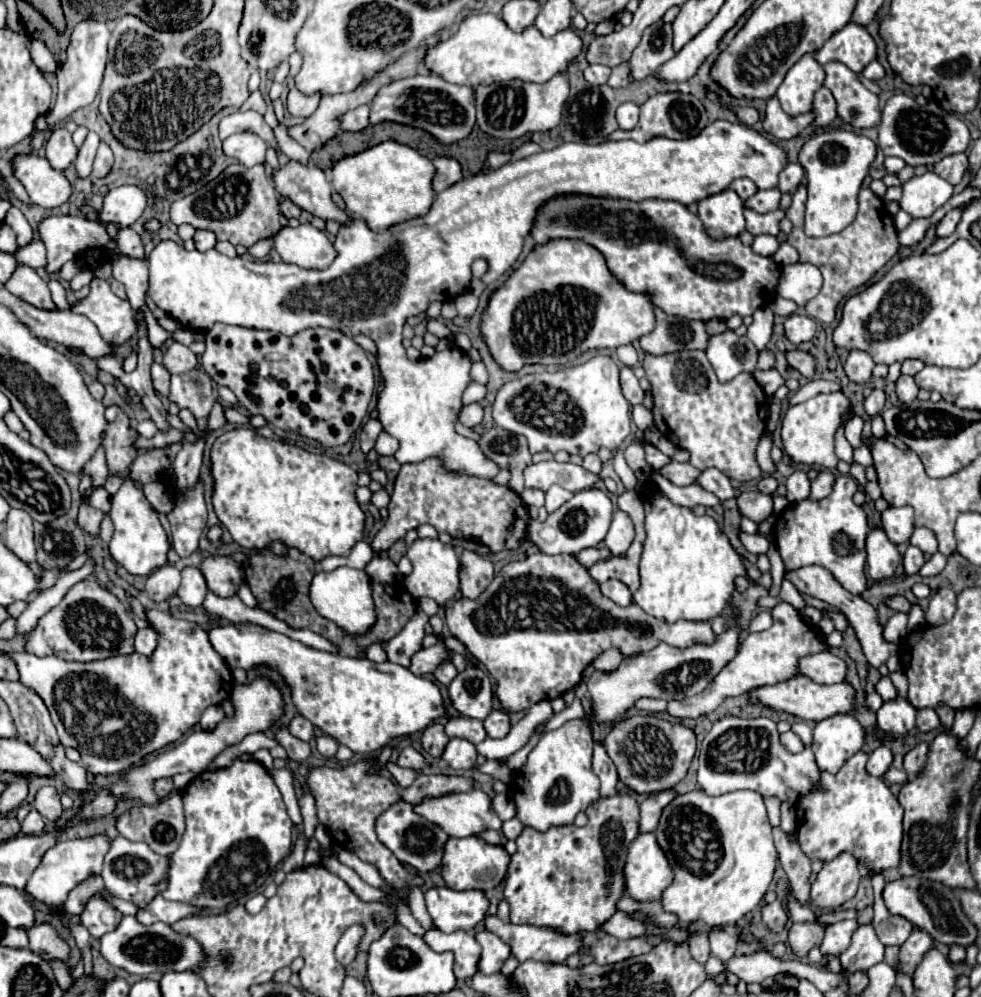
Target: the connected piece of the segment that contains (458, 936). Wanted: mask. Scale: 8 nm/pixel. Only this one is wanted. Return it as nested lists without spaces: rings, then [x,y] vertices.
[[[436,928],[426,930],[422,940],[434,950],[434,952],[452,952],[454,954],[454,974],[458,980],[464,980],[466,976],[476,974],[476,964],[480,956],[480,944],[474,940],[474,934],[456,930],[456,932],[440,932]]]

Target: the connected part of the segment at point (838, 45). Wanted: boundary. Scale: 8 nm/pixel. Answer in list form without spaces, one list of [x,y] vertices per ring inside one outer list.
[[[850,22],[842,30],[834,32],[830,40],[820,50],[816,50],[814,58],[818,64],[836,60],[846,64],[852,72],[862,72],[868,62],[876,60],[876,42],[864,26]]]

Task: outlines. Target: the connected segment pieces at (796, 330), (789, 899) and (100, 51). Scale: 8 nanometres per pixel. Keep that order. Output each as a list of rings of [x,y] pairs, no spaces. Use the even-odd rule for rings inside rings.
[[[792,314],[786,318],[784,322],[784,328],[786,328],[786,338],[792,342],[792,344],[802,344],[802,342],[808,342],[814,338],[816,334],[816,322],[808,316],[800,316],[800,314]]]
[[[790,888],[786,890],[786,906],[788,906],[788,914],[790,914],[790,920],[792,920],[792,922],[808,922],[808,920],[814,920],[814,918],[816,918],[816,916],[812,914],[812,908],[802,906],[802,904],[792,896],[792,890],[790,890]]]
[[[114,16],[114,20],[97,20],[100,24],[89,24],[89,28],[78,30],[78,26],[72,32],[70,38],[70,46],[68,46],[68,60],[64,62],[62,68],[56,70],[56,78],[58,78],[58,94],[54,108],[46,114],[48,120],[48,128],[44,132],[36,132],[32,134],[32,148],[38,150],[44,142],[46,142],[46,134],[56,128],[60,122],[74,111],[88,106],[100,88],[102,82],[102,74],[104,74],[105,66],[108,61],[108,41],[112,38],[112,30],[118,24],[118,16]]]

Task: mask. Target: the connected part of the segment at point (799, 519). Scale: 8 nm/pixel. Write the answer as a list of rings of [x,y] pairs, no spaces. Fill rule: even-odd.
[[[836,474],[832,492],[826,498],[818,502],[804,500],[800,504],[790,504],[790,508],[776,518],[774,540],[780,548],[786,570],[816,564],[832,572],[840,586],[848,592],[862,594],[866,590],[864,540],[868,532],[868,520],[866,512],[852,502],[856,490],[858,484],[852,476]]]

